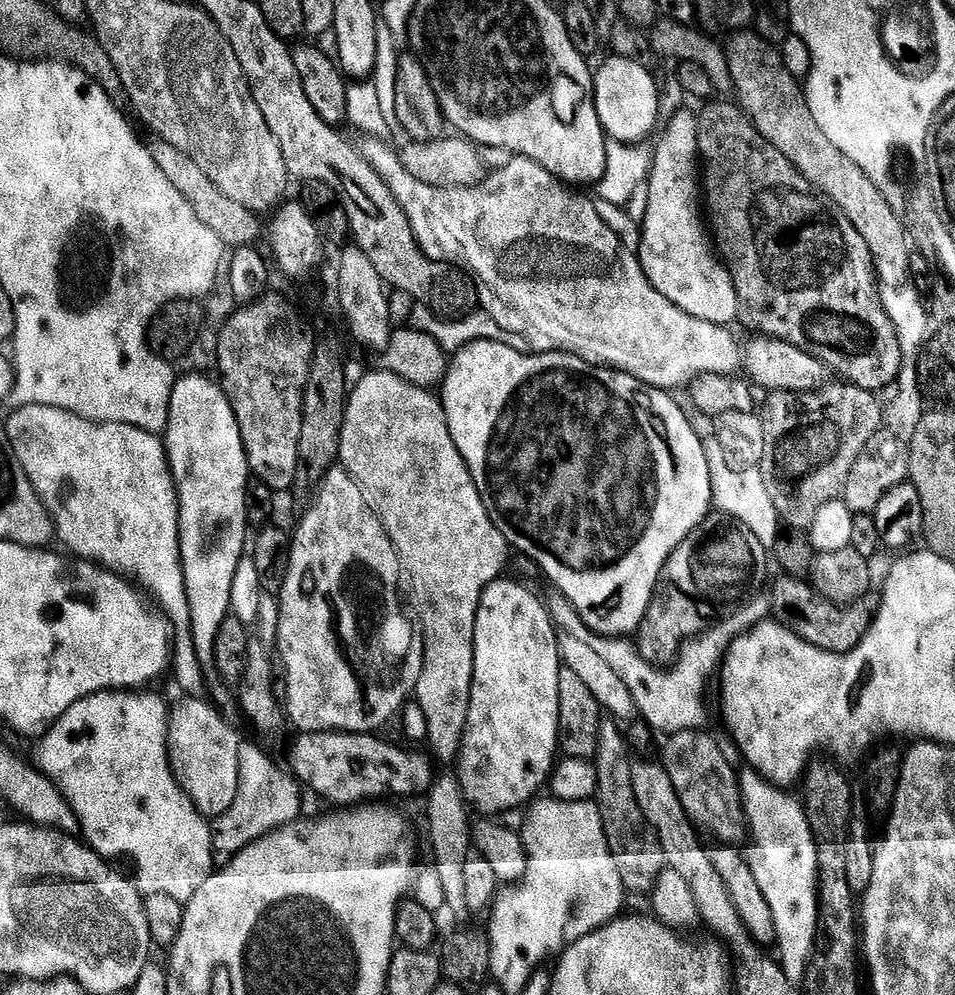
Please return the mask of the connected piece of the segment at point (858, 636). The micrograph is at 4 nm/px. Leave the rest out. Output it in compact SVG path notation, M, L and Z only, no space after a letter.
M781 575L782 578L773 581L772 602L789 614L789 627L811 645L818 646L830 653L848 653L864 640L865 634L873 624L880 611L883 593L873 590L867 597L857 600L849 606L830 603L817 589L805 579L791 575Z

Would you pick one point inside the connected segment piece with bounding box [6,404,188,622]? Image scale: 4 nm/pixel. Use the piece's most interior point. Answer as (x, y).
(109, 488)

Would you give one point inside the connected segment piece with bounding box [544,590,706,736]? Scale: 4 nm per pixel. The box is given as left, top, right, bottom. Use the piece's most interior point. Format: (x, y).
(669, 704)

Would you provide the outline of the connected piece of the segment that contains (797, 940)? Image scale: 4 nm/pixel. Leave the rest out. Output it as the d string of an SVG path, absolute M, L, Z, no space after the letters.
M748 770L746 774L744 772L739 781L750 838L752 834L752 856L747 857L747 862L766 902L770 904L777 930L775 943L780 946L779 963L784 973L792 978L795 972L803 973L807 969L817 947L816 934L818 938L818 929L821 927L817 896L818 840L805 805L801 801L799 804L788 793L791 791L764 779L755 770Z

